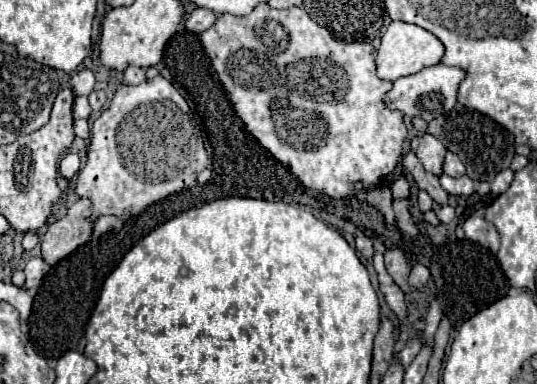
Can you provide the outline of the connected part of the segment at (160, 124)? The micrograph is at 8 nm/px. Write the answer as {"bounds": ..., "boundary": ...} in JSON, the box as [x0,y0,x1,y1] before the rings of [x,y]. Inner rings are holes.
{"bounds":[75,76,207,218],"boundary":[[[155,76],[137,86],[123,84],[107,110],[91,126],[91,142],[87,148],[87,162],[77,174],[75,192],[81,198],[93,202],[93,218],[115,214],[115,216],[133,216],[145,210],[147,206],[195,186],[197,174],[207,166],[207,154],[201,138],[201,128],[193,120],[189,104],[179,94],[179,90],[165,80]]]}

